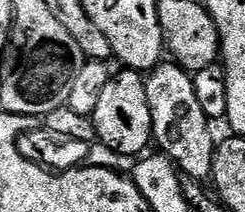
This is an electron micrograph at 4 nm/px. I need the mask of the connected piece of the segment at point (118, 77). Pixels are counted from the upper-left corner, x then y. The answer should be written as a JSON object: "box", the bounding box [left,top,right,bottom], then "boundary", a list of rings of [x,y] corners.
{"box":[92,68,154,159],"boundary":[[[123,68],[121,72],[115,72],[108,83],[104,83],[104,91],[100,91],[100,100],[96,103],[96,111],[92,116],[98,141],[106,144],[112,152],[134,159],[151,148],[154,135],[152,111],[148,107],[146,77],[132,69]]]}

